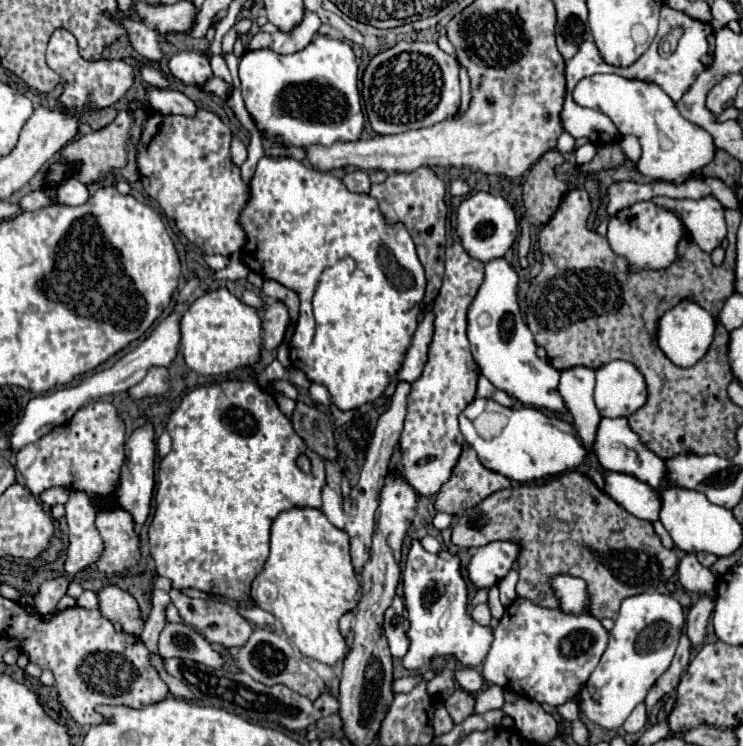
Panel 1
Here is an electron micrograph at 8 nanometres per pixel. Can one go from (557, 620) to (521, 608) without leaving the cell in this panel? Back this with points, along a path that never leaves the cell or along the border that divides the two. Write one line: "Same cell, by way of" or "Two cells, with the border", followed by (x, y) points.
Same cell, by way of (542, 615)

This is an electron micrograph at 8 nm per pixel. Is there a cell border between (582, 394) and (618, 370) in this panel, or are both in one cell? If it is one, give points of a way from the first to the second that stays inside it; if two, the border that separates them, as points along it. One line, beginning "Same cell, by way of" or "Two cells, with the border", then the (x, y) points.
Two cells, with the border (595, 370), (595, 389), (593, 392), (593, 398), (596, 407), (598, 408), (598, 411), (600, 412), (600, 415), (603, 418)

